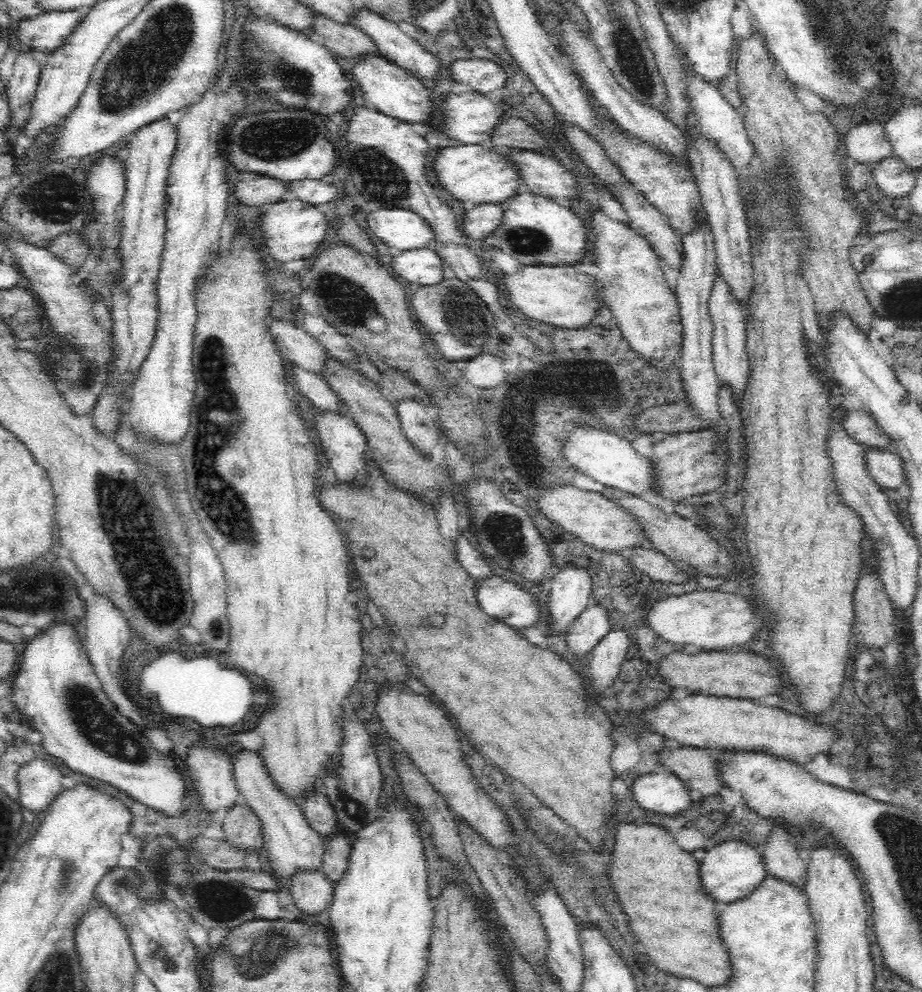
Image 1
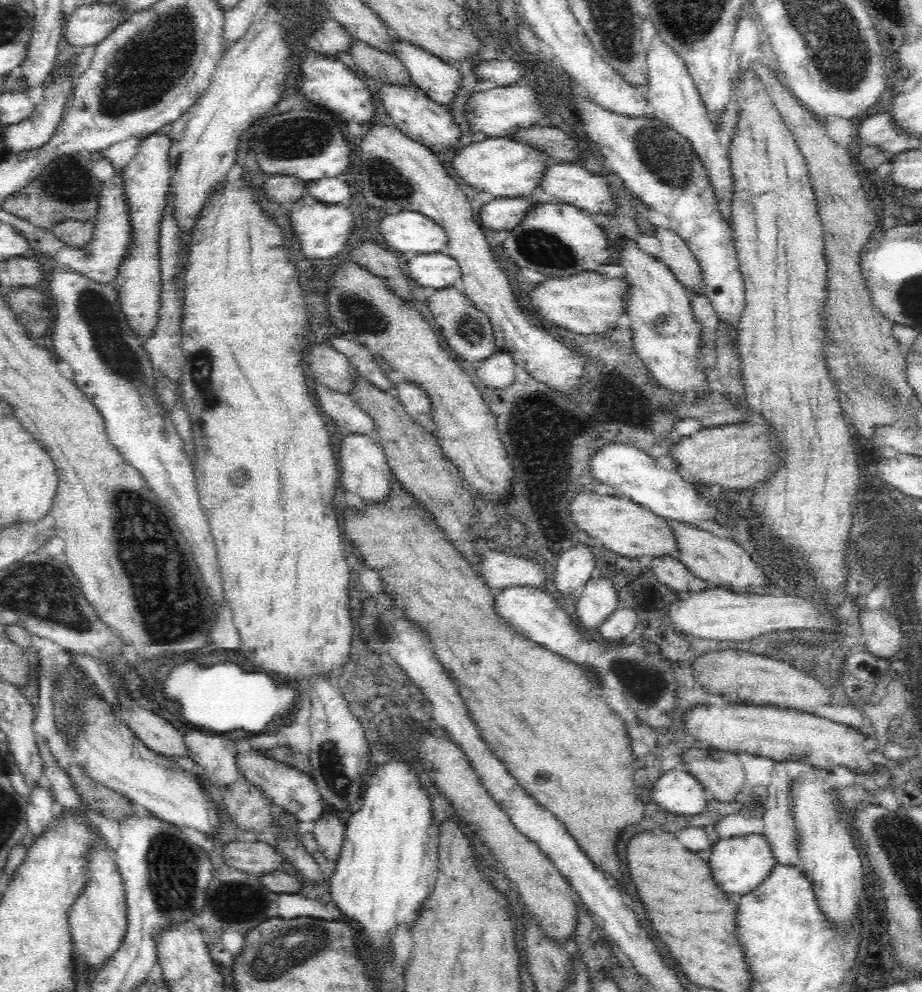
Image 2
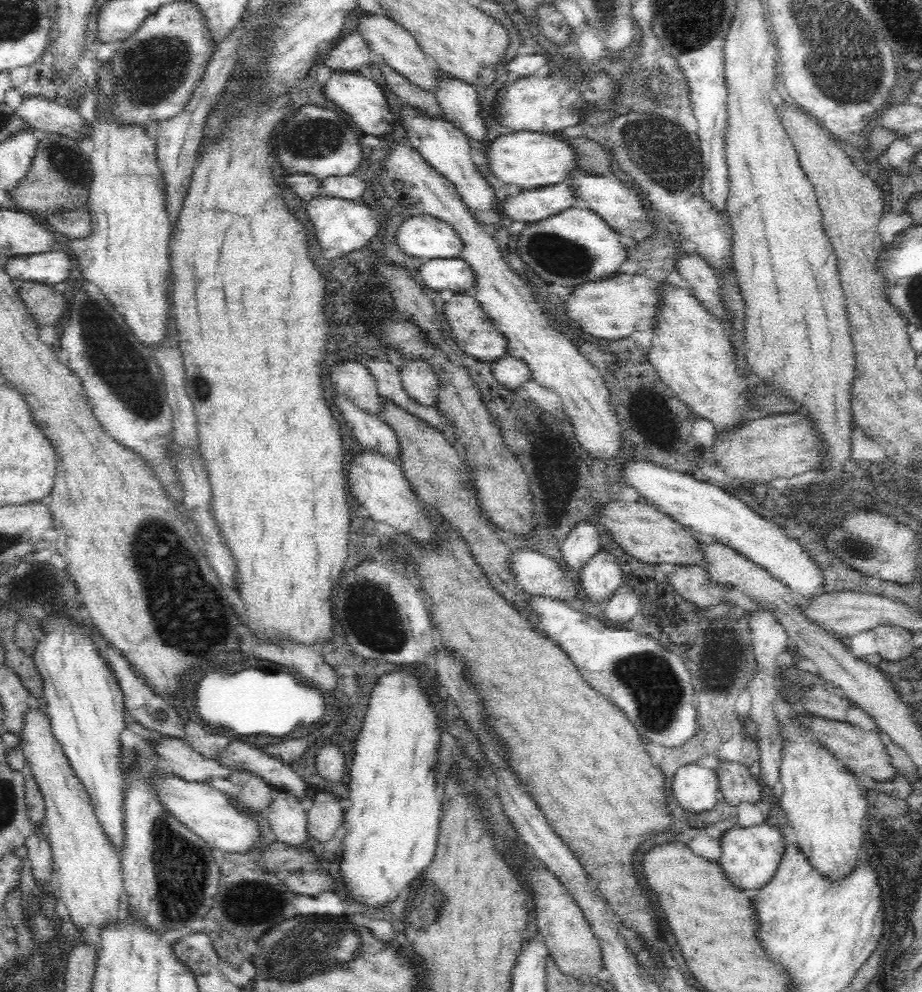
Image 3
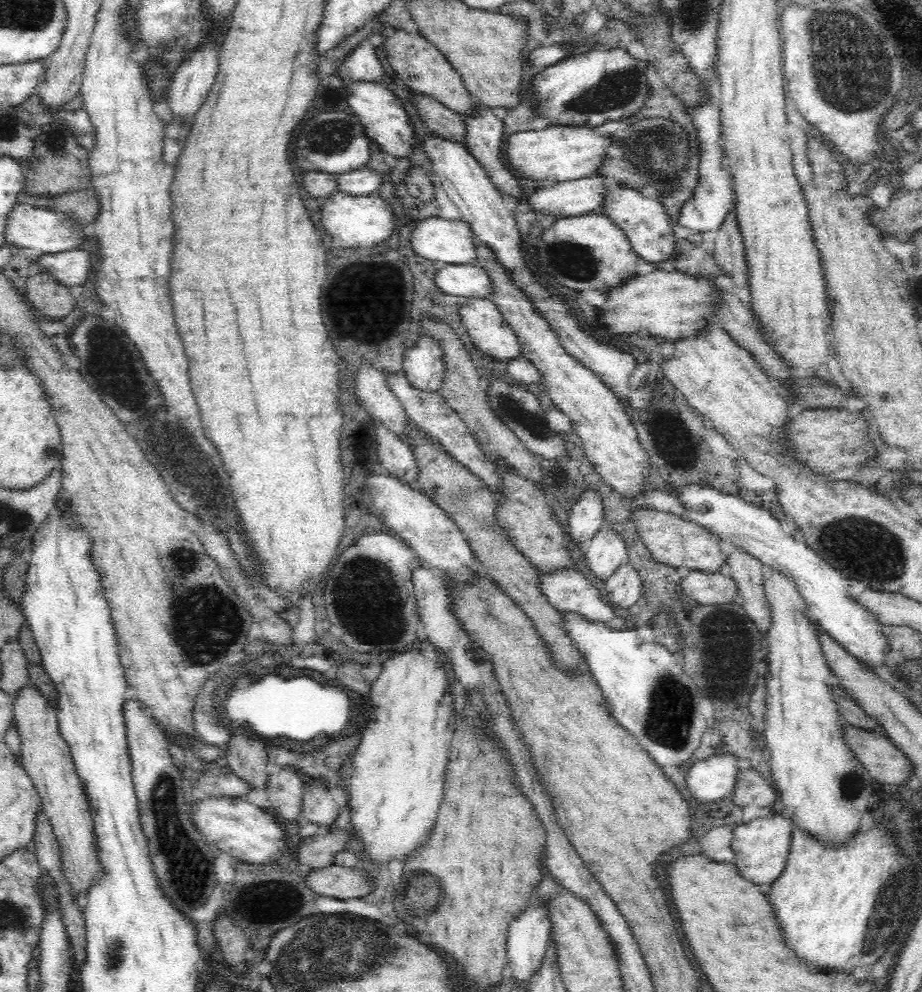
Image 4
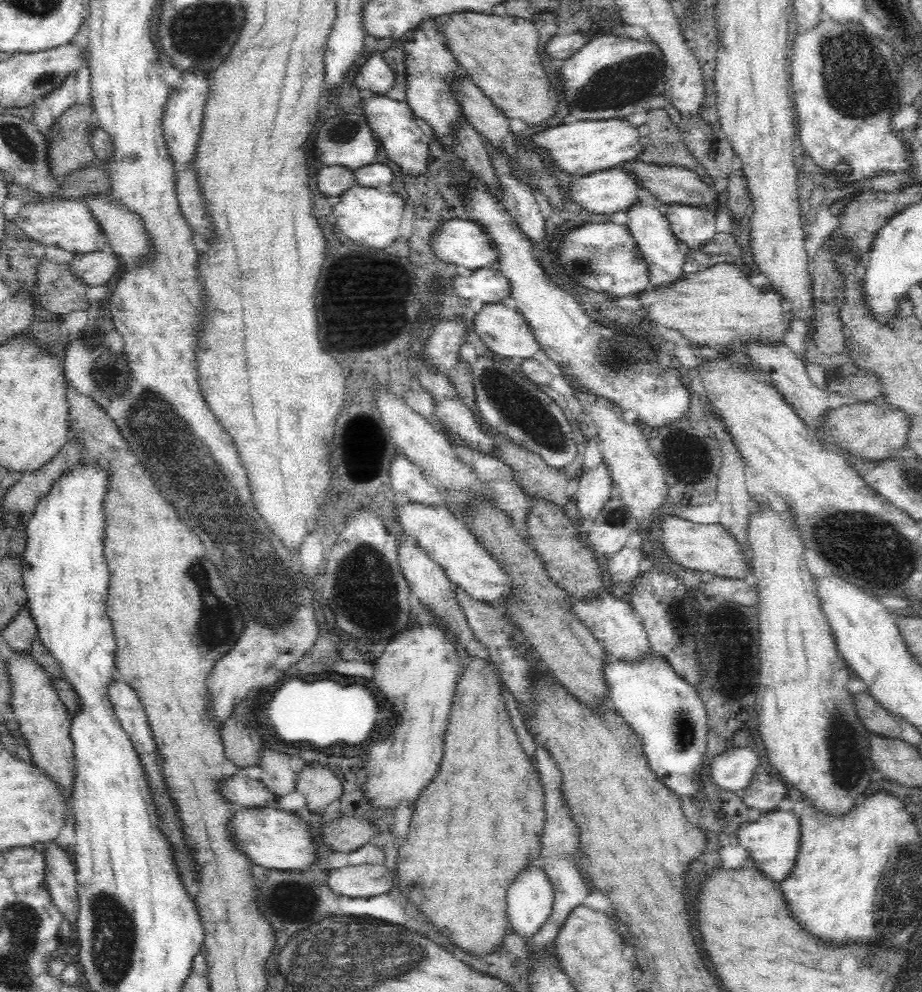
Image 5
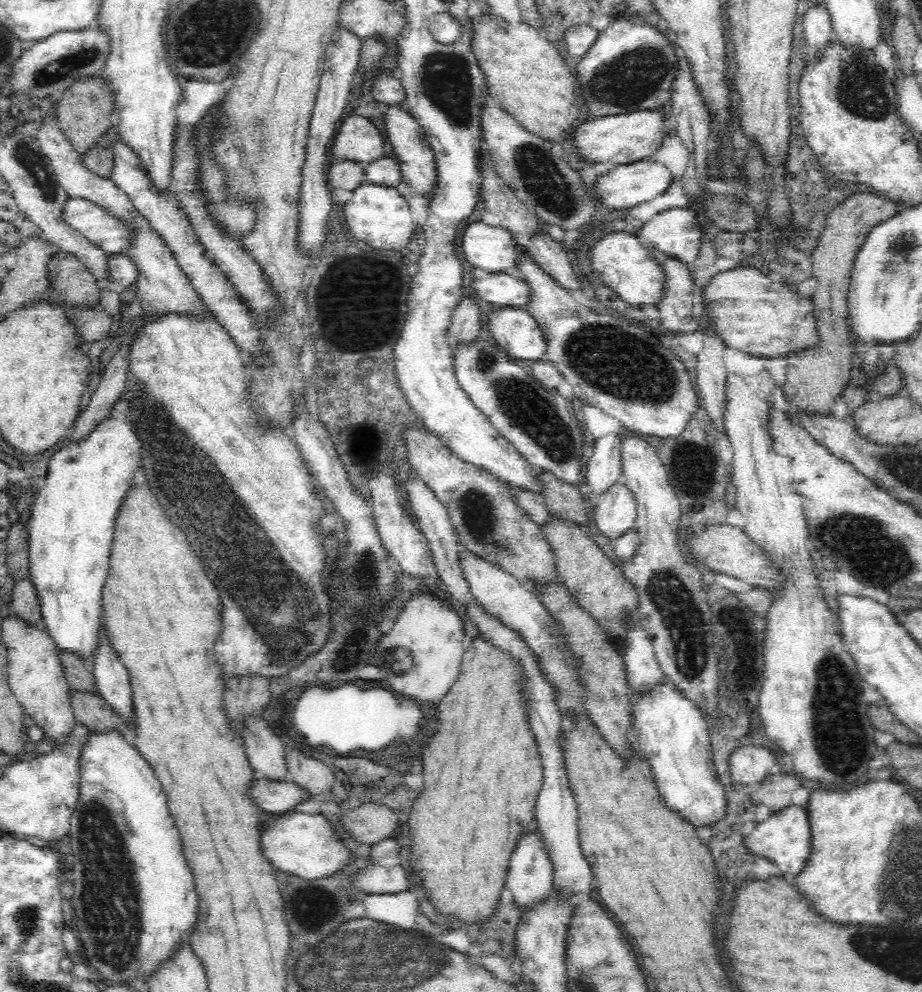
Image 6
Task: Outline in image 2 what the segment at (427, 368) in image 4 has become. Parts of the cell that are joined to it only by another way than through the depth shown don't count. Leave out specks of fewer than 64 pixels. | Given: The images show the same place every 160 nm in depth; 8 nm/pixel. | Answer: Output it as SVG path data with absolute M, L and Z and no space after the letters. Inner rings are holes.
M402 381L395 385L395 397L398 398L406 415L412 419L415 425L421 426L424 431L434 432L431 406L428 395L412 382Z

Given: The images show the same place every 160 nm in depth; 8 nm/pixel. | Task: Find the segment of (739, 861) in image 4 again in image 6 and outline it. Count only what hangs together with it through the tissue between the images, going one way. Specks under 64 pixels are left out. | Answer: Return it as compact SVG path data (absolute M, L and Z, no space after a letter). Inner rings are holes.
M791 804L778 813L772 813L768 819L757 823L748 836L744 836L744 846L756 856L768 859L780 876L791 882L798 872L804 868L810 856L810 825L807 810Z

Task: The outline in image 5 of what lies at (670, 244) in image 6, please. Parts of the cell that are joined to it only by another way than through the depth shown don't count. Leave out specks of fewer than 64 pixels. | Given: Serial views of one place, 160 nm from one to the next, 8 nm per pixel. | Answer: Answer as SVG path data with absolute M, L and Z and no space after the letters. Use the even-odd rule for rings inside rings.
M671 205L667 219L683 248L698 249L716 234L716 210L712 206Z

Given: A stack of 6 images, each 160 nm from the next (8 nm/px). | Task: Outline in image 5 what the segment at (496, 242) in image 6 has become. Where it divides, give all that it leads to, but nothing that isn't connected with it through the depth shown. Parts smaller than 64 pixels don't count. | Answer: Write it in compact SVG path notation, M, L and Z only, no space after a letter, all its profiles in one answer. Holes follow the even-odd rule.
M448 219L430 237L430 248L444 262L470 270L496 262L496 247L480 225L468 219Z

